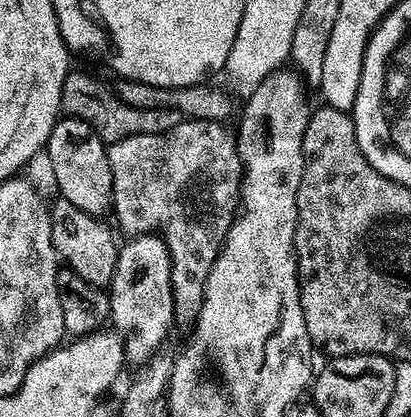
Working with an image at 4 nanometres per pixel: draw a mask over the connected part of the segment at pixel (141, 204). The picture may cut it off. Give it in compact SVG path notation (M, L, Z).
M189 118L169 128L169 132L125 136L125 140L117 140L107 146L109 168L113 172L113 215L127 236L157 232L169 248L171 291L180 323L194 323L199 315L203 304L203 286L241 206L243 162L239 159L236 135L232 131L230 134L227 128L221 122Z

